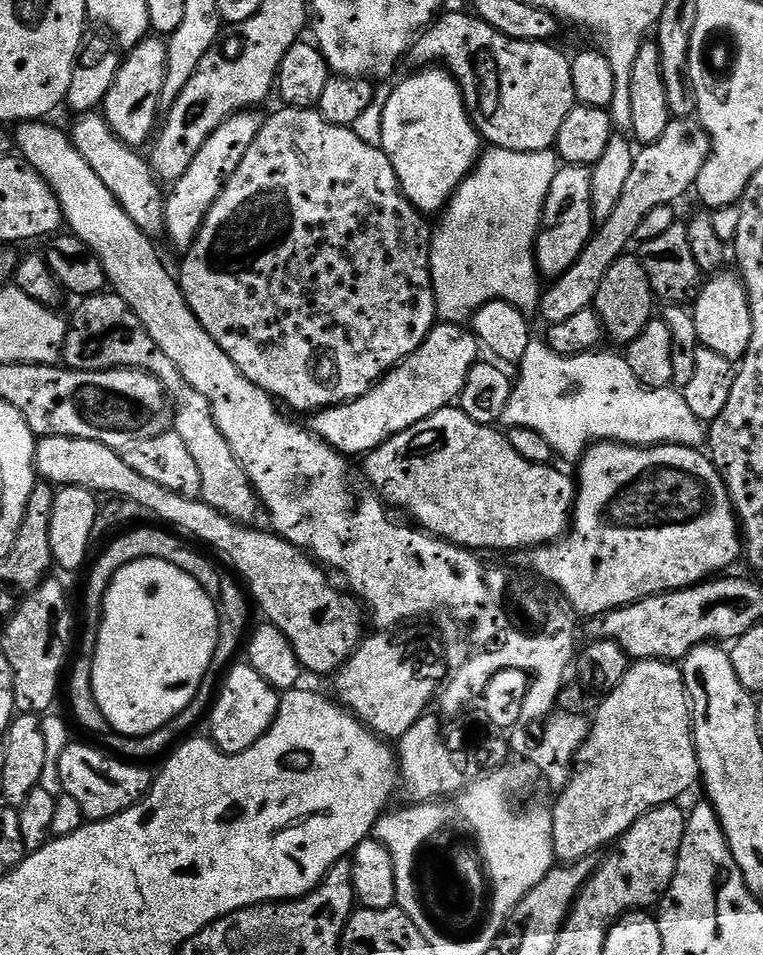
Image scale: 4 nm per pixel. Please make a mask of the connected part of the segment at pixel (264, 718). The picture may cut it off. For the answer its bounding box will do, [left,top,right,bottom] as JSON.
[210,662,281,756]

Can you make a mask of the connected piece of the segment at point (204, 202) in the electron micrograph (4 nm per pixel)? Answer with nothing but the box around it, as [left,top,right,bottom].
[164,110,265,254]

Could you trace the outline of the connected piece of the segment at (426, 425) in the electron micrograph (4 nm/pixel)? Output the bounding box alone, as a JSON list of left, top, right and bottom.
[364,406,577,552]

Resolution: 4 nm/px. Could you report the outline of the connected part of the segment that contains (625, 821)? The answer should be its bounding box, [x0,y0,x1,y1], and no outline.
[550,659,700,864]

